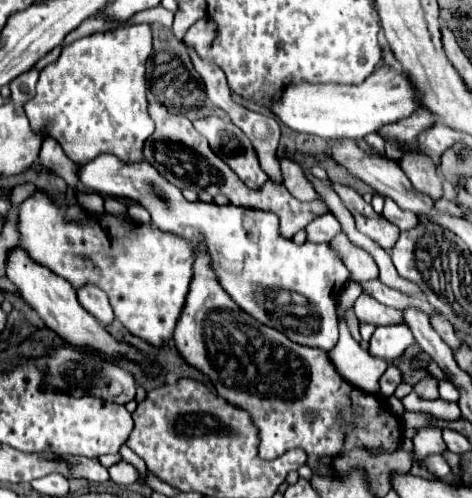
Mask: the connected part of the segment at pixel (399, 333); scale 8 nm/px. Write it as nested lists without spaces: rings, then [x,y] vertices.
[[[405,323],[383,325],[383,327],[375,329],[375,333],[369,341],[369,353],[375,357],[381,357],[385,361],[395,361],[413,343],[415,343],[415,337]]]

